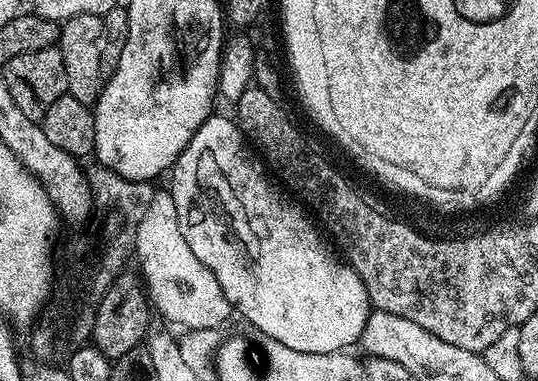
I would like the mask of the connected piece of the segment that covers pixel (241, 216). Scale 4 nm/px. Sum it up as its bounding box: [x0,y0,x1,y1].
[170,113,370,353]

